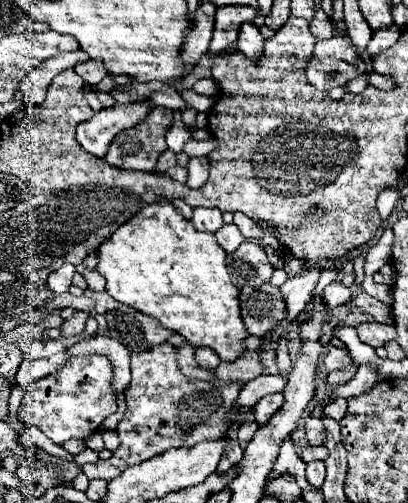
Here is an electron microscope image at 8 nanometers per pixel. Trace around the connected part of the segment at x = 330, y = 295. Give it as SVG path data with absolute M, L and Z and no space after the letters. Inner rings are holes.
M332 282L330 286L324 288L324 292L322 292L322 302L326 304L326 310L332 310L332 308L348 302L350 296L352 296L350 288L342 286L340 282Z

